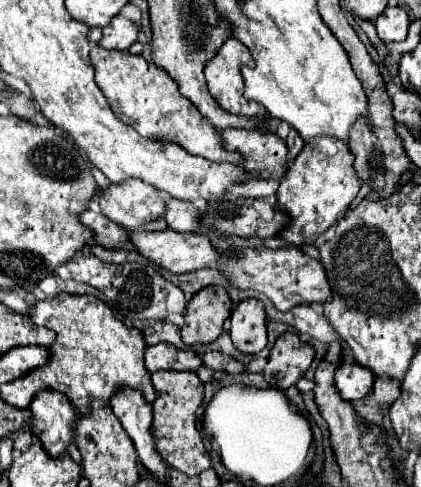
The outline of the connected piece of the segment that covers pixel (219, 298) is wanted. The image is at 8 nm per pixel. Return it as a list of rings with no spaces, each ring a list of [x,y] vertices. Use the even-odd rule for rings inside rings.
[[[205,287],[187,303],[185,325],[181,337],[185,345],[211,343],[221,331],[231,313],[231,299],[223,287]]]

